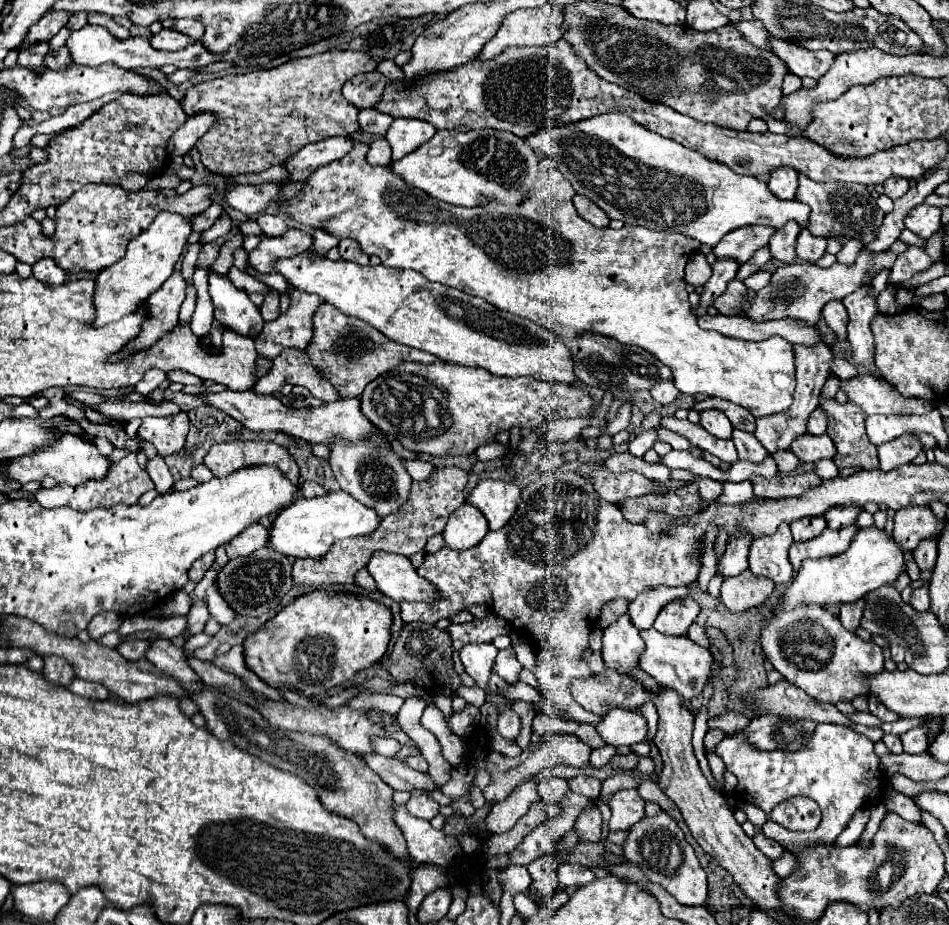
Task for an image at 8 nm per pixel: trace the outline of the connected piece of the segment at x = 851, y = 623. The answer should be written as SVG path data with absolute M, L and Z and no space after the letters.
M858 600L854 604L842 604L840 616L838 616L842 626L850 632L856 632L860 626L860 620L862 620L862 610L864 610L864 600Z

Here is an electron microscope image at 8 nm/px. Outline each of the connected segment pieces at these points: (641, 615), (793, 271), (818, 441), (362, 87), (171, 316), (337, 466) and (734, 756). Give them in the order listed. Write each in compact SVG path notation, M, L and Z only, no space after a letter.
M658 586L658 588L652 588L650 592L642 592L638 594L630 606L628 606L628 614L634 622L634 626L638 630L644 630L644 628L652 628L654 624L654 618L660 614L660 610L676 600L676 598L686 598L688 596L688 588L686 586L676 586L676 588L666 588L666 586Z
M900 240L892 244L882 254L866 254L862 252L856 260L854 266L844 266L844 264L832 264L830 268L820 268L816 264L784 264L776 268L772 274L772 280L766 288L758 290L756 296L750 302L750 308L746 316L754 322L768 322L768 320L780 320L780 318L796 318L804 324L816 324L820 320L820 312L824 304L830 300L842 300L844 296L852 294L858 286L862 286L866 274L878 274L882 268L892 268L894 258L904 252L908 246Z
M802 434L802 436L798 436L798 440L794 440L794 444L790 446L790 450L802 462L816 462L820 458L832 458L836 454L834 442L830 440L828 434L822 434L822 436Z
M378 70L366 72L366 74L356 74L354 78L350 78L344 84L342 94L358 110L374 108L378 104L378 100L382 100L382 92L386 88L386 82L388 82L386 76L380 74Z
M174 272L170 280L166 280L166 284L158 288L158 292L152 292L152 296L146 300L150 320L144 322L140 336L128 344L126 354L150 348L162 334L174 328L180 306L186 298L186 288L188 288L188 282L182 276L176 276Z
M334 440L334 444L330 444L330 448L332 448L332 456L328 458L328 462L344 492L354 496L368 508L374 508L380 518L384 518L392 512L400 512L402 504L406 504L406 500L410 498L412 478L406 472L406 468L402 466L400 458L392 450L382 450L368 442L350 444L344 440Z
M818 724L808 746L798 752L756 752L744 742L742 734L734 734L726 736L716 746L716 754L724 760L726 770L738 778L738 800L756 804L766 814L792 796L808 796L820 806L822 822L812 832L792 832L772 820L762 826L762 832L768 838L780 842L792 854L806 852L806 848L816 848L820 844L832 846L834 838L852 820L854 812L868 804L870 796L872 802L876 802L884 788L884 772L880 770L880 758L874 754L874 742L846 726Z

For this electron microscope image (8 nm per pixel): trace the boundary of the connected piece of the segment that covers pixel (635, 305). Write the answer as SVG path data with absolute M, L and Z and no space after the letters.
M354 142L354 148L336 162L330 162L328 166L318 168L318 172L314 172L314 176L308 178L308 186L304 188L304 192L300 192L296 198L290 198L284 202L284 210L294 216L296 220L310 224L314 228L326 228L330 234L338 236L338 238L354 238L360 248L366 254L376 254L382 264L392 266L392 268L412 268L420 274L424 274L428 280L432 282L440 282L458 290L464 290L472 296L484 298L486 302L490 302L492 306L496 306L498 310L504 312L512 312L518 314L522 318L530 318L532 322L548 328L550 332L558 334L558 336L578 336L582 332L598 332L610 338L620 340L622 344L634 344L640 346L644 350L648 350L652 356L656 356L662 364L666 364L672 374L674 374L674 384L682 394L708 394L708 396L718 396L724 400L730 400L734 404L740 404L742 408L746 408L754 418L762 418L762 416L772 416L772 414L780 414L786 412L786 408L790 408L792 404L792 394L794 394L794 384L796 384L796 366L794 366L794 348L790 342L782 340L780 336L770 336L768 340L762 342L748 342L748 340L738 340L738 338L728 338L722 336L718 332L706 332L702 328L698 328L696 324L696 316L690 308L688 302L688 292L686 292L686 282L684 282L684 266L688 262L688 258L700 248L698 240L690 238L690 236L682 236L682 234L666 234L666 232L652 232L646 230L642 226L624 226L622 230L612 230L612 228L596 228L590 222L586 222L584 218L578 216L574 204L572 204L572 196L576 194L572 184L558 172L558 170L548 170L544 172L544 176L538 180L538 184L534 186L534 192L530 192L530 198L526 198L522 204L516 206L508 206L508 204L498 204L498 200L490 200L484 206L478 208L462 208L462 206L452 206L446 202L440 202L432 196L428 196L426 192L408 186L404 180L400 180L398 176L390 174L388 166L370 166L366 164L364 156L368 152L368 144L364 142Z

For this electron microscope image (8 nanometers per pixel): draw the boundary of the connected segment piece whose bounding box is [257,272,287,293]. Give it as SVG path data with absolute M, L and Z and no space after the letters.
M272 272L264 274L264 276L258 276L257 279L271 288L278 290L280 293L285 293L287 290L287 281L281 274Z

